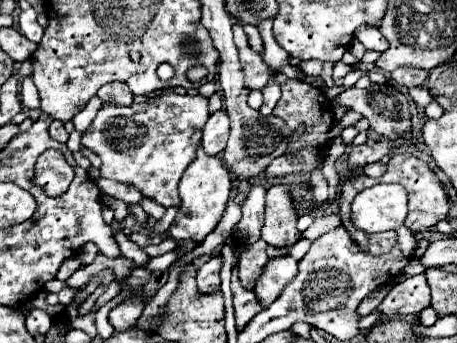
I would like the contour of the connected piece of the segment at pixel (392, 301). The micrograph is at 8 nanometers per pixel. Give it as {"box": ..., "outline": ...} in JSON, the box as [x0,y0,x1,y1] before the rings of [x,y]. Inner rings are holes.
{"box":[381,277,431,317],"outline":[[[409,277],[397,283],[387,297],[381,301],[381,313],[395,317],[395,315],[413,315],[421,313],[425,307],[431,305],[431,291],[427,289],[425,277]]]}

